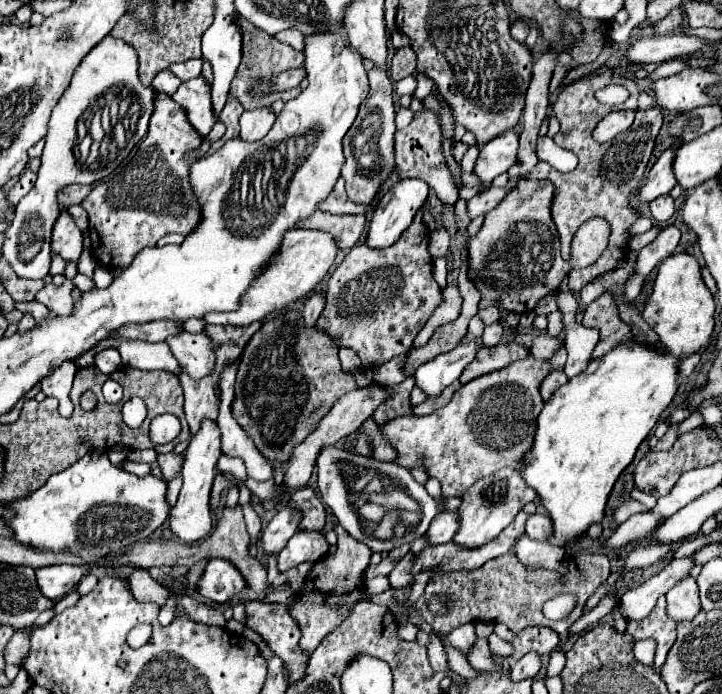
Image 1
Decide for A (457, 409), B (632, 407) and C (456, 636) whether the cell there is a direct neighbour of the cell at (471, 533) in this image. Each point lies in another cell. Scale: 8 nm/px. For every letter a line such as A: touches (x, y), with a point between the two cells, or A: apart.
A: touches (488, 475)
B: touches (528, 485)
C: apart

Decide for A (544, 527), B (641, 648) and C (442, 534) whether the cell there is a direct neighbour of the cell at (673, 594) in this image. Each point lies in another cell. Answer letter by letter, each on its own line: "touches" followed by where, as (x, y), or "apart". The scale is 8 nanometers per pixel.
A: apart
B: apart
C: apart

